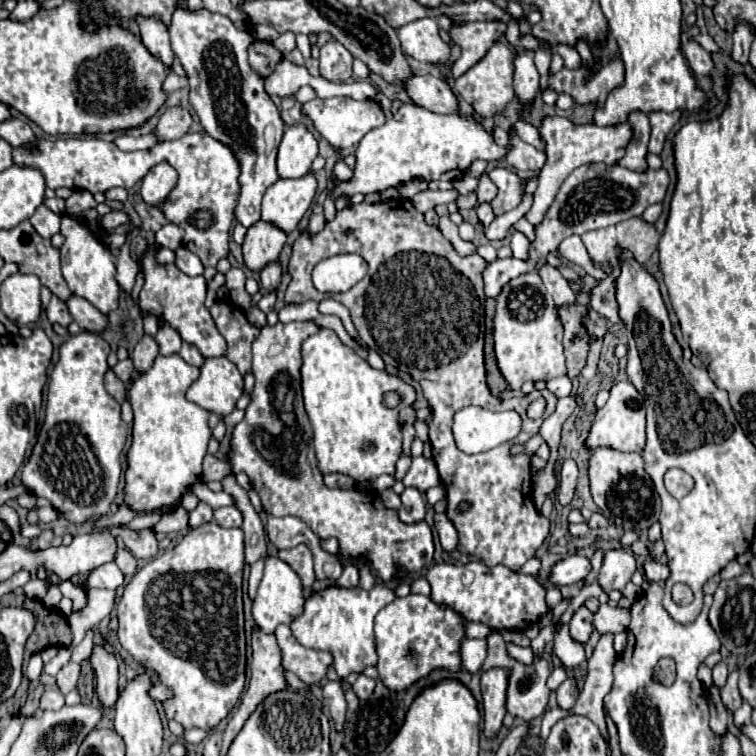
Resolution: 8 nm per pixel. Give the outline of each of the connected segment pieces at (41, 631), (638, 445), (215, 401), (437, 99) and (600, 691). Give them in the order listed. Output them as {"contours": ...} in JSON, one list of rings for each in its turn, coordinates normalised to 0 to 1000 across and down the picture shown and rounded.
{"contours":[[[[30,791],[30,802],[44,807],[49,815],[49,831],[36,849],[36,862],[52,862],[62,854],[91,854],[97,847],[97,836],[91,831],[89,817],[73,804],[62,804],[54,794]]],[[[832,503],[816,505],[808,513],[803,534],[787,545],[782,574],[776,579],[776,593],[784,595],[790,590],[808,590],[821,598],[851,598],[853,593],[853,532]]],[[[298,471],[271,476],[266,497],[247,516],[247,529],[298,553],[321,521],[321,497]]],[[[570,98],[544,101],[533,108],[533,114],[549,138],[570,148],[578,148],[578,151],[607,148],[604,130],[586,103],[575,103]]],[[[803,836],[803,839],[795,839],[795,844],[784,860],[784,868],[779,870],[776,899],[774,899],[774,907],[758,937],[758,944],[774,947],[792,960],[800,981],[806,981],[806,968],[800,960],[798,923],[808,913],[808,905],[811,905],[811,892],[808,892],[811,873],[813,873],[811,841]]]]}

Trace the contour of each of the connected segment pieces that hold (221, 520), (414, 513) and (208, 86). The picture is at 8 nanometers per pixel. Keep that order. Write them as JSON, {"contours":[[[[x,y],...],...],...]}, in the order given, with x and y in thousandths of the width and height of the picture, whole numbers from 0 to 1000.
{"contours":[[[[311,669],[287,672],[284,680],[282,680],[282,688],[287,693],[292,693],[295,698],[308,698],[308,696],[319,696],[321,693],[321,680]]],[[[536,646],[533,648],[528,685],[536,693],[546,693],[546,690],[562,685],[562,664],[560,664],[560,656],[552,646]]],[[[237,3],[231,8],[231,16],[224,29],[224,45],[226,45],[226,61],[231,74],[239,79],[247,101],[250,101],[250,132],[263,151],[263,159],[269,169],[274,172],[276,180],[284,185],[292,185],[313,201],[313,209],[319,212],[319,254],[311,275],[313,291],[324,299],[332,302],[345,291],[345,262],[351,251],[369,238],[366,225],[364,225],[364,209],[366,209],[366,196],[374,180],[374,159],[369,153],[369,146],[358,135],[356,124],[348,119],[348,106],[329,90],[327,82],[327,61],[335,56],[332,42],[316,40],[300,21],[295,19],[282,19],[271,11],[263,13],[250,13],[245,3]]]]}

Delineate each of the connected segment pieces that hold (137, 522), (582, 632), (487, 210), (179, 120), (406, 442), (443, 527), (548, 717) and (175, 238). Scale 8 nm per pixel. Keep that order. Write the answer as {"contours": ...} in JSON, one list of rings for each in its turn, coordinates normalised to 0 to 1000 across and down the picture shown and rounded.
{"contours":[[[[201,680],[197,683],[183,683],[173,690],[168,692],[168,697],[175,701],[187,701],[190,698],[200,698],[213,687],[213,681]]],[[[769,802],[761,810],[761,815],[755,817],[755,841],[766,852],[774,852],[779,847],[779,841],[784,839],[784,833],[787,833],[784,831],[784,812],[774,802]]],[[[642,267],[642,270],[636,270],[634,275],[631,275],[631,286],[634,286],[634,294],[636,294],[636,299],[639,299],[639,304],[652,294],[652,278],[649,278],[649,272]]],[[[221,143],[210,156],[208,180],[210,185],[234,185],[250,175],[255,164],[253,151],[245,143]]],[[[540,561],[532,562],[532,575],[533,575],[533,587],[532,587],[533,599],[541,604],[545,604],[542,593],[546,585],[546,579],[550,575],[548,563]]],[[[577,679],[574,681],[574,693],[578,704],[581,704],[581,714],[583,714],[586,728],[590,730],[602,728],[606,720],[606,706],[590,679]]],[[[731,937],[731,939],[724,939],[718,944],[718,960],[716,960],[716,976],[724,976],[726,974],[726,966],[731,963],[731,958],[737,958],[747,944],[755,944],[755,942],[742,942],[742,937]]],[[[218,296],[208,310],[205,310],[205,328],[226,328],[234,331],[239,325],[239,315],[242,315],[242,302],[237,296]]]]}

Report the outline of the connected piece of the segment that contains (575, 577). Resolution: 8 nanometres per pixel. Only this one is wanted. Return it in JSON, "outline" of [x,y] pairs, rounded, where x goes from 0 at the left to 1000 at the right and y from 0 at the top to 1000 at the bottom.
{"outline":[[[753,735],[729,751],[726,767],[734,775],[753,775],[758,770],[774,767],[779,757],[782,757],[782,741],[776,735]]]}

